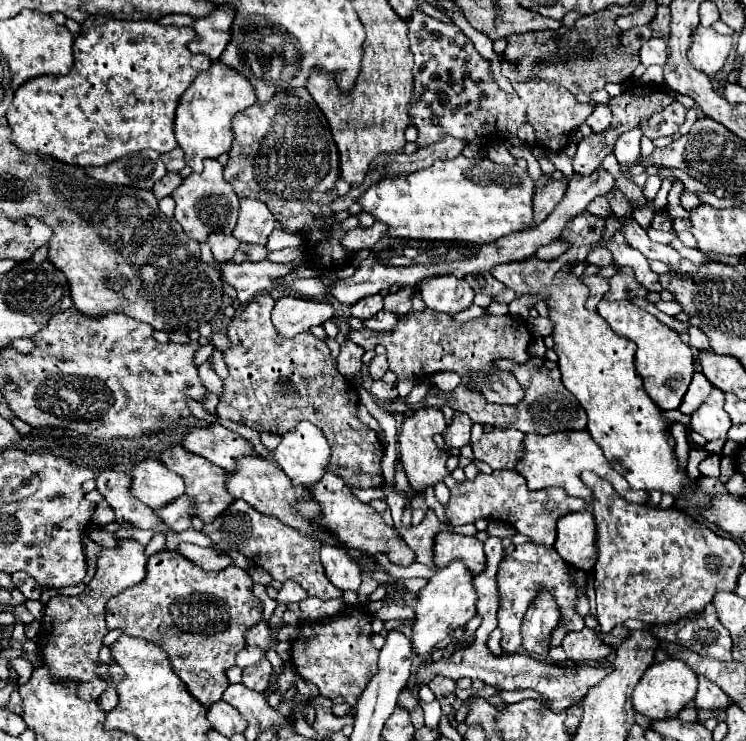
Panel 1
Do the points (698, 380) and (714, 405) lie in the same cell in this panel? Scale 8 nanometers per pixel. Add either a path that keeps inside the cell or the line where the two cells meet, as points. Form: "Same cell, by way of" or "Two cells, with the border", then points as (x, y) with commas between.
Two cells, with the border (691, 416), (694, 413), (696, 413), (696, 411), (703, 405), (703, 402), (708, 398), (708, 395), (712, 392), (713, 388)

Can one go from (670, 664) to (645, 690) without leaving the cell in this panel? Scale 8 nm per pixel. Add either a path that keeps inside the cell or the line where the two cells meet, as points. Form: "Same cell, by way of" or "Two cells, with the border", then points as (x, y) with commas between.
Same cell, by way of (648, 690)

